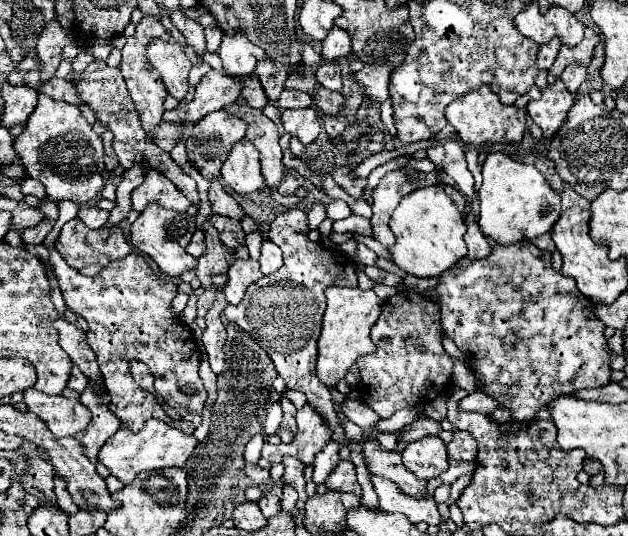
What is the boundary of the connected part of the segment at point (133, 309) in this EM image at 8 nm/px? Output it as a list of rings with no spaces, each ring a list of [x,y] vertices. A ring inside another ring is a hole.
[[[50,251],[50,267],[60,283],[60,291],[68,309],[80,315],[88,323],[86,343],[96,353],[106,391],[110,395],[112,413],[130,431],[140,431],[150,419],[162,419],[172,425],[174,421],[164,411],[146,411],[146,391],[136,385],[130,373],[130,361],[142,361],[150,367],[154,375],[156,393],[182,415],[178,429],[184,433],[194,433],[202,421],[202,407],[206,401],[206,389],[198,375],[200,351],[190,327],[182,321],[182,315],[172,311],[172,299],[176,297],[176,283],[156,275],[144,255],[130,253],[116,263],[110,263],[94,277],[86,277],[72,269],[58,251]],[[182,385],[194,385],[198,395],[188,397],[180,391]]]

